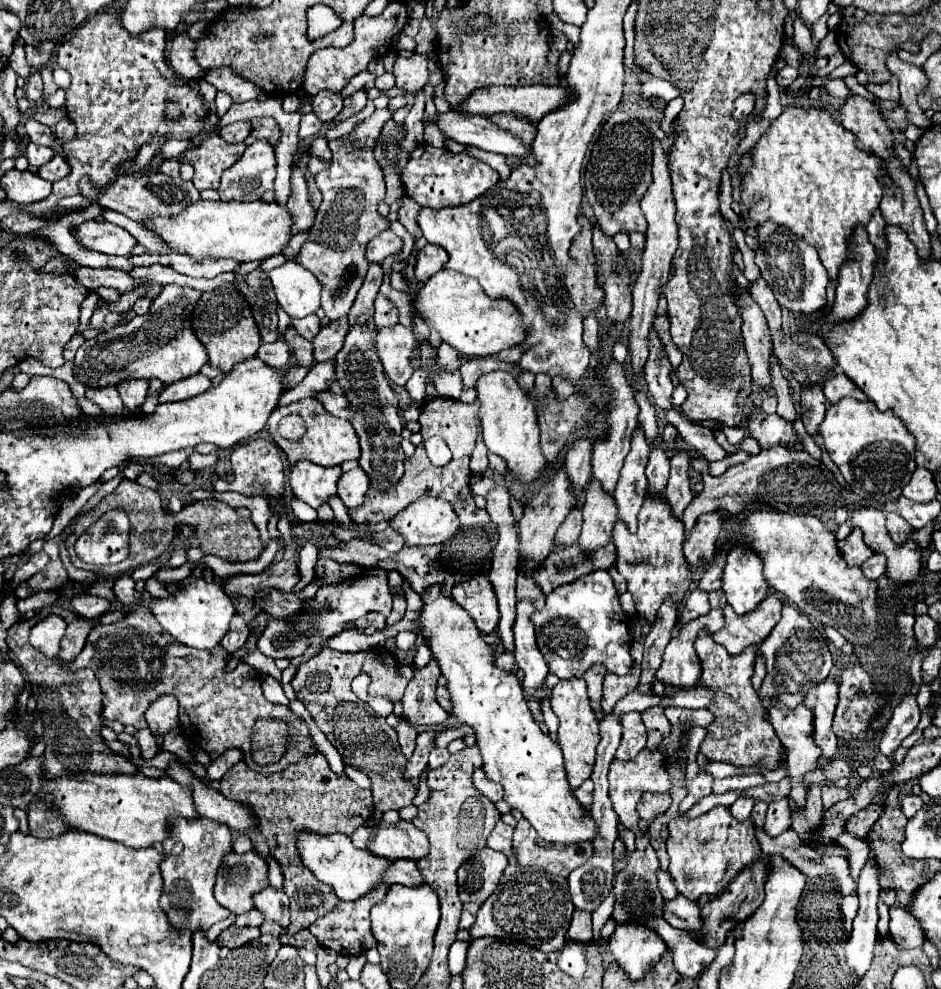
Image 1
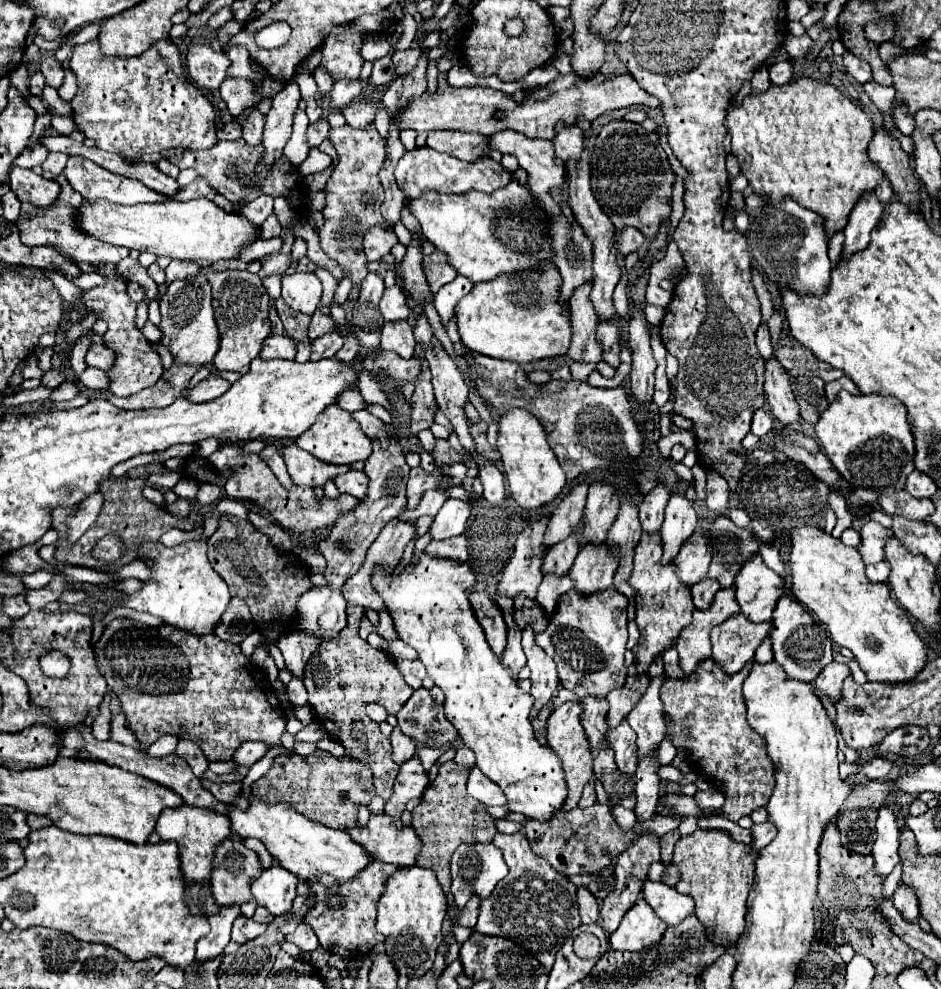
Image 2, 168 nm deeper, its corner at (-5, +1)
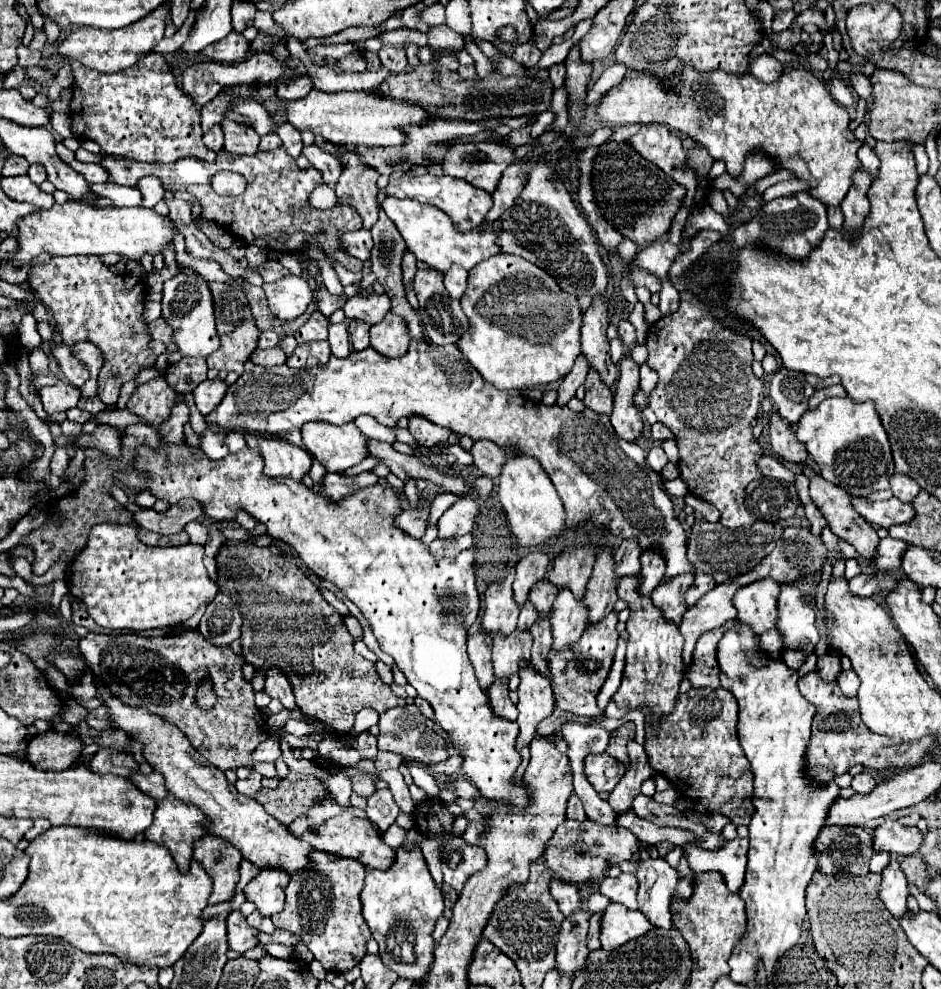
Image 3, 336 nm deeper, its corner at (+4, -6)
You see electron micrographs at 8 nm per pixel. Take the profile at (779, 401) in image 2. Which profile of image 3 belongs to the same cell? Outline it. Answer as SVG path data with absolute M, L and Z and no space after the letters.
M776 413L770 417L770 445L774 455L778 455L788 463L804 465L808 459L806 447L796 439L792 427L784 419L780 419Z

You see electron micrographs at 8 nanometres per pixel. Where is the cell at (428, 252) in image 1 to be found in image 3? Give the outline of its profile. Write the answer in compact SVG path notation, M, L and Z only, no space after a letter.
M418 269L414 277L414 291L418 295L418 315L422 321L424 335L434 343L434 345L450 345L456 343L462 333L468 329L468 321L464 319L464 313L460 309L460 301L454 301L448 297L444 283L442 283L442 273L434 269Z

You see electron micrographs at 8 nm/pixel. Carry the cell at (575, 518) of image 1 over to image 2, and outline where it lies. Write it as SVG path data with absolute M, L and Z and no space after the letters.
M571 534L567 540L559 542L559 546L551 546L551 550L547 552L545 560L543 560L543 574L567 574L573 566L575 556L579 554L581 546L579 546L579 534Z

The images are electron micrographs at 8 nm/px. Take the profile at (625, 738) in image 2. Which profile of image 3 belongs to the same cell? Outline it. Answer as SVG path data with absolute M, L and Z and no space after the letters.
M608 753L588 755L584 759L584 775L598 793L612 791L622 779L622 773L626 773L626 769L616 763L616 759L612 759Z

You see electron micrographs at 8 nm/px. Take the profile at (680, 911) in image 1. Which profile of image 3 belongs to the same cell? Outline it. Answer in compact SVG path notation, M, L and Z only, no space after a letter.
M620 873L618 877L604 877L600 883L600 893L606 895L610 901L622 903L628 909L638 909L636 893L638 893L638 879L632 873Z

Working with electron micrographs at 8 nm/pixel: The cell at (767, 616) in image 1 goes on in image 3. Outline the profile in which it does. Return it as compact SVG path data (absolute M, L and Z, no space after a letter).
M734 619L730 623L726 623L724 627L720 629L714 629L714 631L706 631L698 643L696 643L696 649L692 653L692 663L690 667L686 667L684 671L684 677L692 683L694 689L704 689L704 687L712 687L712 689L718 689L720 687L720 681L718 681L718 661L716 661L716 645L718 641L722 639L722 633L726 629L732 629L736 627L740 621Z

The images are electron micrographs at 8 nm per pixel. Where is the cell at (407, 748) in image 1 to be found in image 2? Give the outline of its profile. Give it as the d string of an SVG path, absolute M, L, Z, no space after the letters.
M397 726L389 738L391 738L391 746L393 746L393 760L397 764L403 764L405 760L409 760L415 754L415 742L411 742L411 738L407 738Z

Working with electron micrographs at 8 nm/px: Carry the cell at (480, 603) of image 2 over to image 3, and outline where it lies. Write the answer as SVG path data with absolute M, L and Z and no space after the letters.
M482 631L474 633L468 637L468 657L474 665L476 677L484 689L484 693L488 693L490 685L494 683L494 671L492 671L492 637L484 635Z

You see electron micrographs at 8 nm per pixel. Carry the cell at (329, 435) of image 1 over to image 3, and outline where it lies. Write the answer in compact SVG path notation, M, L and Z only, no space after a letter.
M306 423L302 439L314 459L334 473L342 473L368 457L368 437L354 423Z

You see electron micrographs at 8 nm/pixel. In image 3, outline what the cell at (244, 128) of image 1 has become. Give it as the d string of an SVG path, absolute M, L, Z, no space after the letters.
M214 125L214 129L204 133L204 143L212 151L220 151L222 149L222 145L224 145L224 133L222 133L220 125Z

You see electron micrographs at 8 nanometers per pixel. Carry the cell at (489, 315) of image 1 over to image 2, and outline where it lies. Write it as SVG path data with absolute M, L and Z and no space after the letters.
M549 268L543 274L539 272L507 274L491 282L473 284L471 292L459 300L459 306L455 306L455 318L463 346L471 352L511 362L531 362L565 354L571 342L571 322L569 318L561 316L559 288L561 288L561 276L557 268Z

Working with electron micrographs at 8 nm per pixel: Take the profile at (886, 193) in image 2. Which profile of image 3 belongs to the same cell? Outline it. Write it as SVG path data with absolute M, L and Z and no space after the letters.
M862 145L862 149L858 149L858 159L862 161L862 167L872 175L872 177L876 177L878 175L878 165L880 165L880 161L878 161L878 157L876 157L876 153L874 153L874 149L870 147L870 145Z

